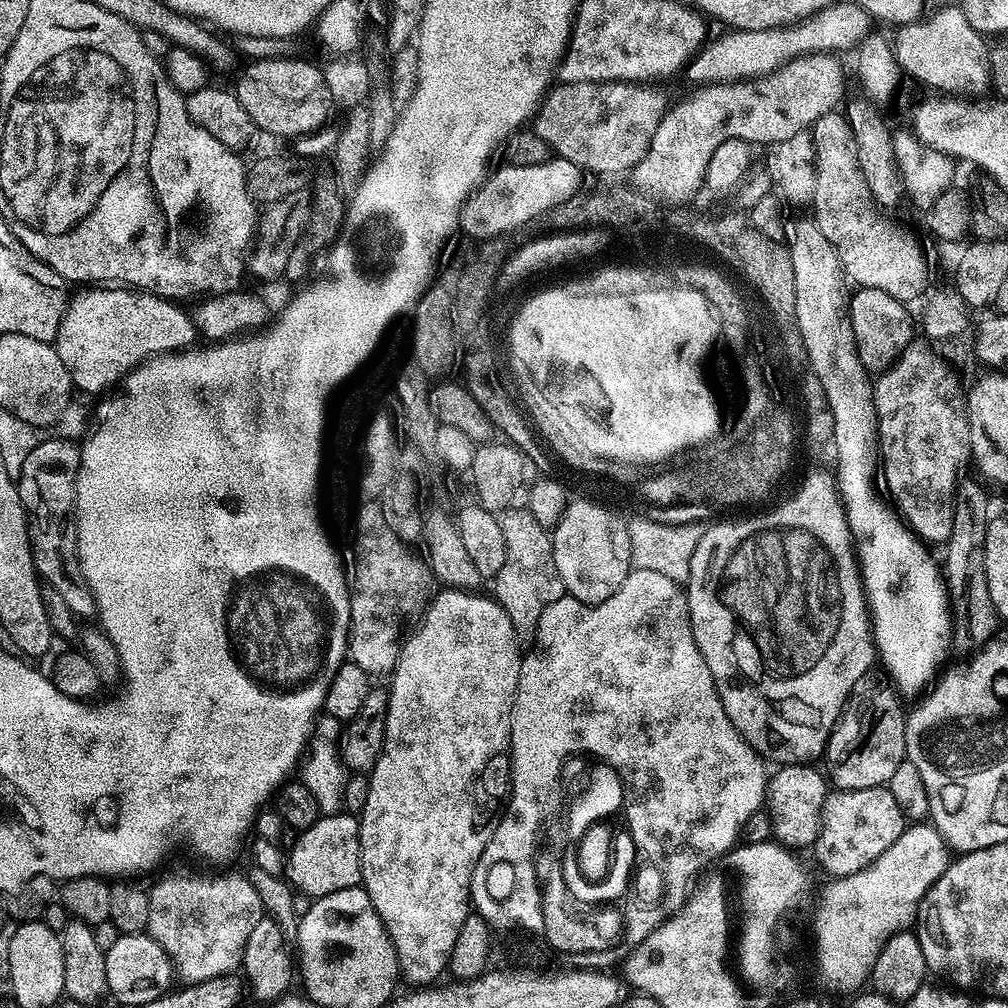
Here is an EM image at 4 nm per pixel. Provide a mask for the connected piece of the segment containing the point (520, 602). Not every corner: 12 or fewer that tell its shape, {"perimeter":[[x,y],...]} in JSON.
{"perimeter":[[524,506],[499,513],[506,563],[494,599],[517,641],[566,595],[549,529]]}

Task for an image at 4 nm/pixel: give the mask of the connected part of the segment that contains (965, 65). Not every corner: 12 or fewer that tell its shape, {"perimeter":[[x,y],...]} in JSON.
{"perimeter":[[963,8],[901,27],[896,61],[941,93],[976,98],[992,71]]}

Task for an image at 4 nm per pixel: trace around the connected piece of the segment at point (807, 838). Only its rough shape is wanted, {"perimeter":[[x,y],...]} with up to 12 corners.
{"perimeter":[[823,771],[771,773],[766,811],[775,843],[811,849],[830,791]]}

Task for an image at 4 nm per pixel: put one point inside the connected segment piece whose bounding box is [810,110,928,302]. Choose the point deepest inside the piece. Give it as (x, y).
(875, 253)

